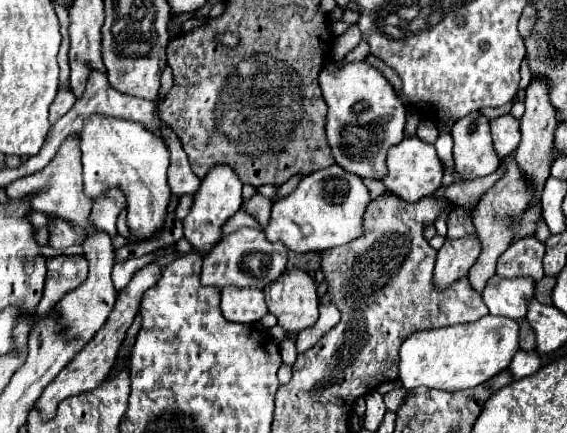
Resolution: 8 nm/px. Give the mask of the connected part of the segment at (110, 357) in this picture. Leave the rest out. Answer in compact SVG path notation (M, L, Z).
M150 263L150 265L142 267L140 271L136 271L132 275L130 283L122 291L118 291L116 305L114 305L110 317L106 319L106 323L102 325L102 329L92 337L92 341L80 353L76 353L76 357L60 371L60 375L42 391L36 407L40 407L40 411L44 411L44 415L52 415L52 411L56 411L56 403L60 403L60 399L66 399L70 395L78 395L80 391L90 391L92 387L98 387L104 381L104 375L108 375L108 371L112 369L116 353L126 337L126 331L132 325L132 321L140 309L142 293L148 287L152 287L158 279L160 279L160 267L156 263Z

